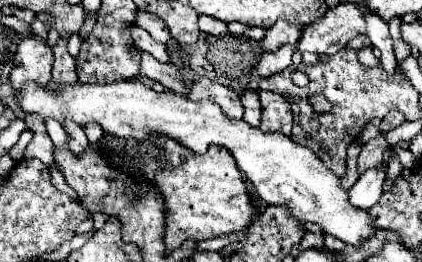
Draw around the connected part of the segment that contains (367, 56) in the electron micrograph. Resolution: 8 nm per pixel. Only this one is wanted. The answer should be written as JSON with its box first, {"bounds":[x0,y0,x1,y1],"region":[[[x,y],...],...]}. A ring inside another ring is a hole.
{"bounds":[358,46,380,67],"region":[[[364,46],[359,50],[358,58],[362,64],[368,67],[376,67],[380,65],[380,61],[374,56],[372,48]]]}

